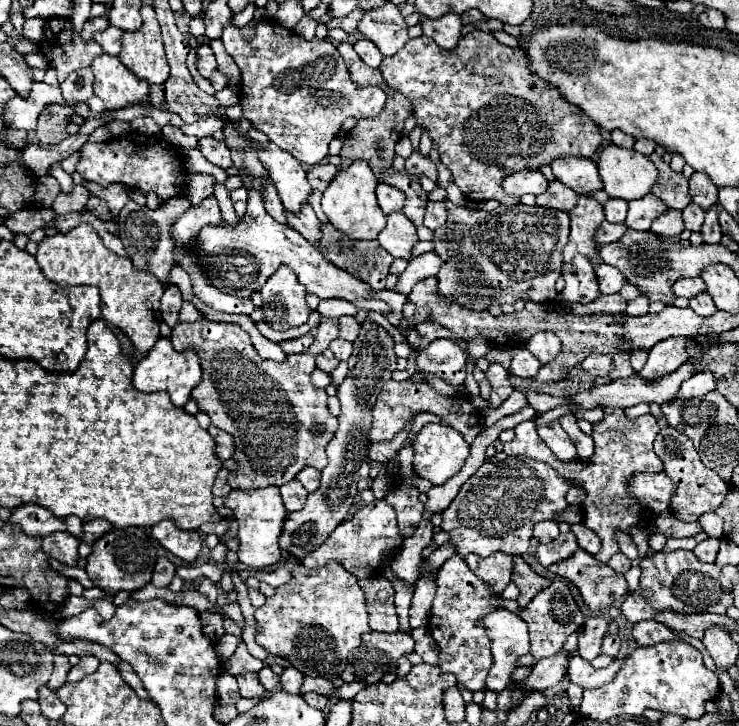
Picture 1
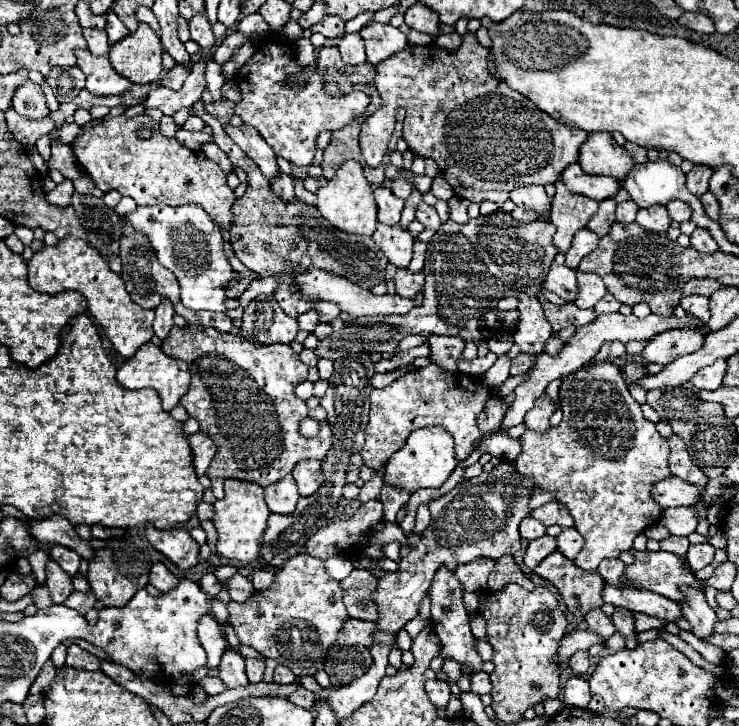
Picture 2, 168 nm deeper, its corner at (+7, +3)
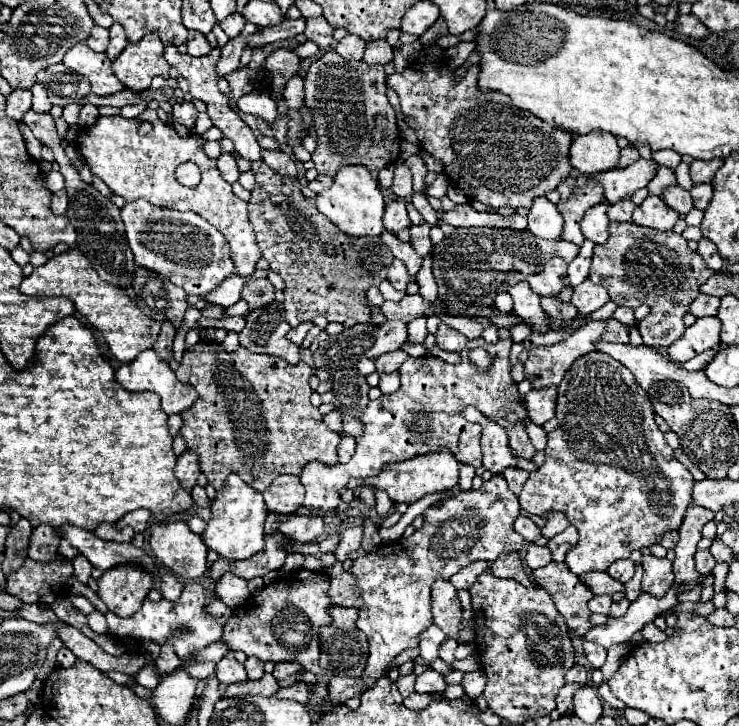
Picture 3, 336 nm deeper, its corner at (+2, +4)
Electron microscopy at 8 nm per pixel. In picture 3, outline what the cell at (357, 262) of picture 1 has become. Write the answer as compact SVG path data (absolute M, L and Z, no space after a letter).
M255 161L252 163L252 173L256 175L256 185L254 185L254 189L252 189L252 199L248 201L248 211L250 211L250 223L252 223L252 227L254 227L254 233L256 233L256 241L258 241L258 247L260 247L260 251L262 251L262 257L270 263L270 271L274 271L274 273L278 273L282 279L284 279L284 283L286 283L286 291L284 291L284 295L286 295L286 299L284 299L284 311L286 311L286 321L292 325L292 327L298 327L300 323L304 323L304 321L312 321L314 317L318 317L318 315L324 315L328 321L336 321L336 323L344 323L346 319L354 319L356 323L368 323L370 321L370 309L368 309L368 301L366 301L366 291L368 291L368 287L372 287L372 285L380 285L380 281L384 281L386 279L386 273L388 273L388 267L390 267L390 263L392 263L392 259L394 259L394 255L390 253L390 249L382 243L382 239L380 237L348 237L348 235L344 235L334 223L330 223L318 209L316 209L316 203L314 203L314 199L306 199L304 195L302 195L302 191L300 191L300 181L298 181L298 177L280 177L276 171L272 171L264 161Z

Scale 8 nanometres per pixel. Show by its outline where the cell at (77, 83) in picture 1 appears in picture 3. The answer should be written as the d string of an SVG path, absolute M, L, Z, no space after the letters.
M50 65L36 75L36 83L44 85L48 99L52 105L66 107L70 103L78 103L82 97L90 93L90 83L76 71L70 71L66 65Z

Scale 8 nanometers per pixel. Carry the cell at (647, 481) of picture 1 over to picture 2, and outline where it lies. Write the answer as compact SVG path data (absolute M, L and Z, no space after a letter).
M669 476L665 480L659 480L651 490L653 500L661 504L661 508L669 506L693 506L699 498L699 490L693 484L683 482L677 476Z

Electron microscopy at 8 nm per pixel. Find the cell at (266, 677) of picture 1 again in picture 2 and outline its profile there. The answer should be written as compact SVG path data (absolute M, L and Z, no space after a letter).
M245 660L247 664L247 678L249 682L261 682L263 680L263 672L265 672L265 664L261 660Z

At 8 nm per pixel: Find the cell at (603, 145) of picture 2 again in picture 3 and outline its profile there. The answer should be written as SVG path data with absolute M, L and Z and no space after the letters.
M594 131L572 137L570 163L580 173L594 175L610 171L618 163L618 157L620 157L620 147L612 133Z

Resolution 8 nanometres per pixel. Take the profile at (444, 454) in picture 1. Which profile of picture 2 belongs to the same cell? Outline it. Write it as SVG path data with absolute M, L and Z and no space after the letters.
M419 428L409 436L405 446L389 458L385 466L385 482L401 486L409 492L415 492L419 488L439 488L449 478L455 466L457 458L449 432L445 432L445 428Z

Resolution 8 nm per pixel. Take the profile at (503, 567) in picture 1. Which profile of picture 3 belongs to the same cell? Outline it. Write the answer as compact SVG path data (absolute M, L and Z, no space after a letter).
M474 561L474 563L470 563L468 567L460 569L456 575L452 575L452 577L450 577L450 583L452 583L456 589L470 589L472 583L478 579L478 575L480 575L482 571L486 571L486 569L490 569L490 563L486 563L486 561Z

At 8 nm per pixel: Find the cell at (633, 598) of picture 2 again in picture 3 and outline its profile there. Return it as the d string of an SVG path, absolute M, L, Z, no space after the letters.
M590 571L586 575L580 577L582 583L586 583L586 587L590 587L590 591L594 595L614 595L614 593L624 593L624 585L614 581L608 573L600 573L600 571Z

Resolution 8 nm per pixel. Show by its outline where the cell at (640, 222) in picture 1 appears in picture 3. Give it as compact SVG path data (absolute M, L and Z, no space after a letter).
M624 199L624 201L618 201L618 203L610 205L608 211L606 211L606 215L608 215L610 221L630 221L634 207L636 205L630 199Z

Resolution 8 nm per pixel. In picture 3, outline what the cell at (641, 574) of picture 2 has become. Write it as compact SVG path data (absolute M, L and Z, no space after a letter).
M654 555L644 557L644 577L642 591L662 597L672 587L672 563L668 559L658 559Z

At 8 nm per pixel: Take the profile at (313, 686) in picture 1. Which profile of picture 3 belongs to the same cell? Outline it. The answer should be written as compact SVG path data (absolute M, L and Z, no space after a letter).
M264 673L262 679L258 679L258 681L242 681L236 685L228 685L223 697L232 697L232 695L264 695L264 697L270 697L279 688L277 680L270 673Z

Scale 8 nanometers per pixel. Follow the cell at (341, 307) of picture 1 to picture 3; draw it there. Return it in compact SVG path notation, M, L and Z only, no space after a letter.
M300 323L298 327L294 327L286 337L294 343L294 345L302 345L304 343L304 337L308 335L308 331L310 331L310 327L312 327L312 323Z

